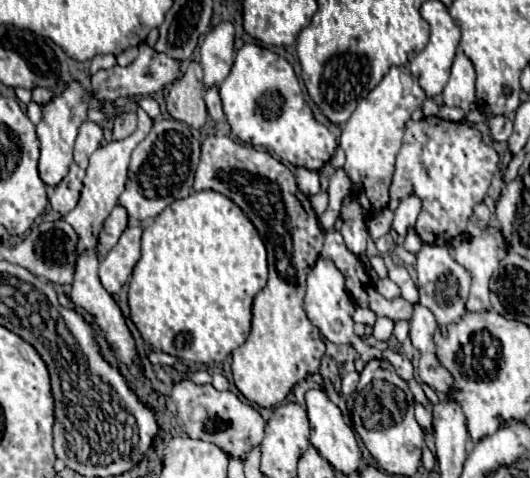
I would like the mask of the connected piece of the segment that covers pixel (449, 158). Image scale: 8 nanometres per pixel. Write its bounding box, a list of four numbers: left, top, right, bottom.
[390,116,498,246]

